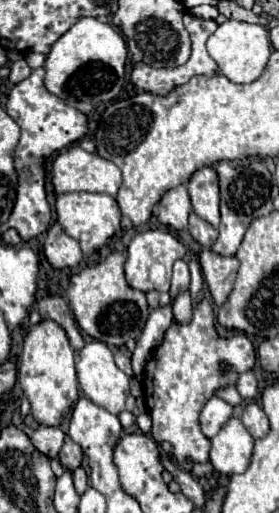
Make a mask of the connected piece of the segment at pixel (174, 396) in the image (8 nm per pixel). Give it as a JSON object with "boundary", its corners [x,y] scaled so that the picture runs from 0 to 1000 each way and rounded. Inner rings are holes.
{"boundary":[[[742,585],[692,604],[692,620],[670,635],[613,632],[591,647],[584,667],[556,678],[520,713],[513,772],[548,815],[541,850],[563,862],[613,862],[627,873],[620,889],[642,904],[663,893],[685,893],[692,901],[749,897],[749,854],[735,854],[713,834],[713,803],[778,756],[835,752],[857,729],[900,721],[914,713],[914,698],[914,678],[878,651],[835,651],[814,659],[778,651],[763,596]],[[792,706],[828,713],[814,729],[785,729]]]}

